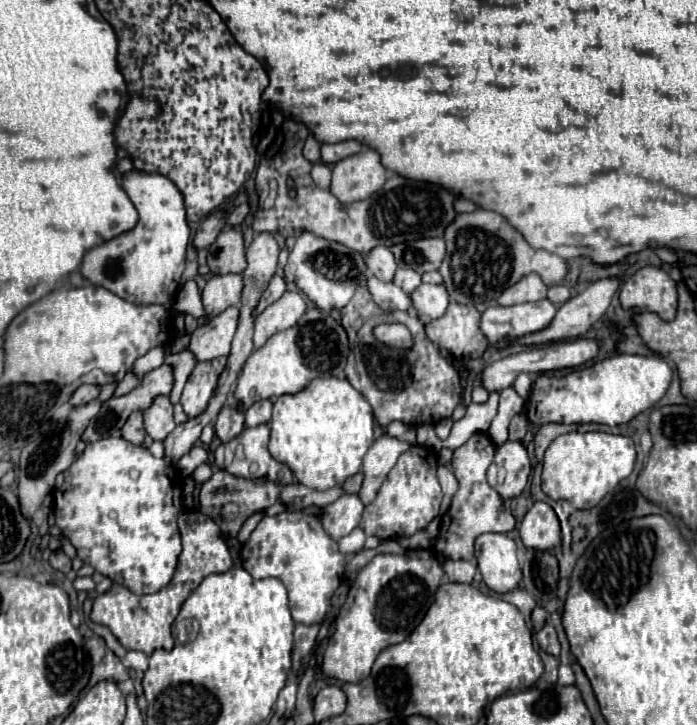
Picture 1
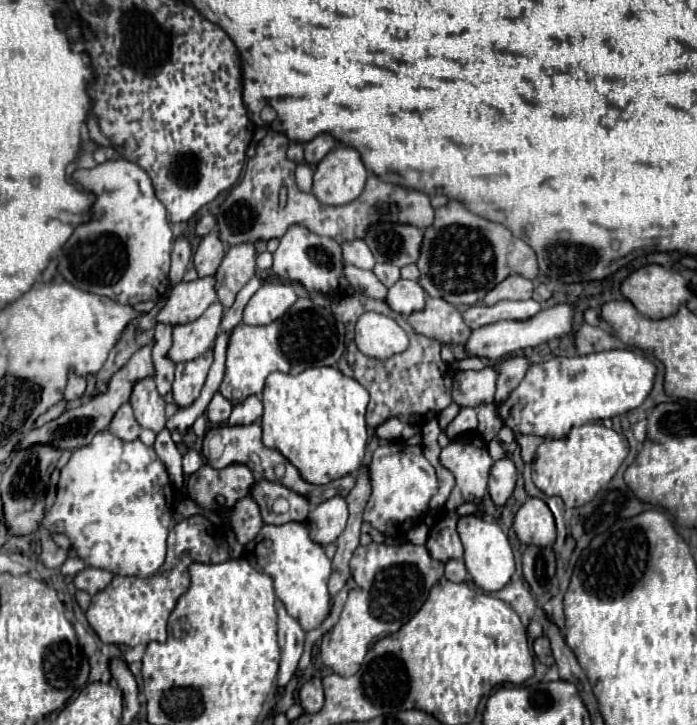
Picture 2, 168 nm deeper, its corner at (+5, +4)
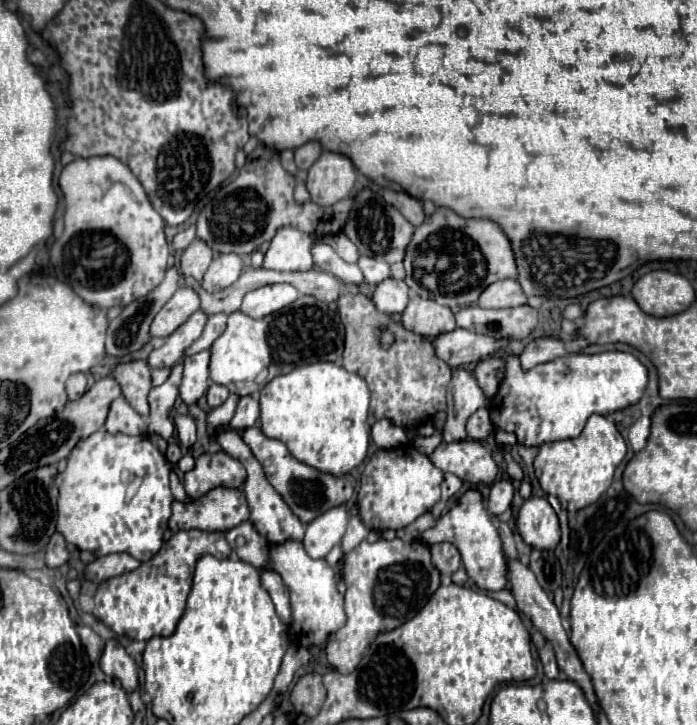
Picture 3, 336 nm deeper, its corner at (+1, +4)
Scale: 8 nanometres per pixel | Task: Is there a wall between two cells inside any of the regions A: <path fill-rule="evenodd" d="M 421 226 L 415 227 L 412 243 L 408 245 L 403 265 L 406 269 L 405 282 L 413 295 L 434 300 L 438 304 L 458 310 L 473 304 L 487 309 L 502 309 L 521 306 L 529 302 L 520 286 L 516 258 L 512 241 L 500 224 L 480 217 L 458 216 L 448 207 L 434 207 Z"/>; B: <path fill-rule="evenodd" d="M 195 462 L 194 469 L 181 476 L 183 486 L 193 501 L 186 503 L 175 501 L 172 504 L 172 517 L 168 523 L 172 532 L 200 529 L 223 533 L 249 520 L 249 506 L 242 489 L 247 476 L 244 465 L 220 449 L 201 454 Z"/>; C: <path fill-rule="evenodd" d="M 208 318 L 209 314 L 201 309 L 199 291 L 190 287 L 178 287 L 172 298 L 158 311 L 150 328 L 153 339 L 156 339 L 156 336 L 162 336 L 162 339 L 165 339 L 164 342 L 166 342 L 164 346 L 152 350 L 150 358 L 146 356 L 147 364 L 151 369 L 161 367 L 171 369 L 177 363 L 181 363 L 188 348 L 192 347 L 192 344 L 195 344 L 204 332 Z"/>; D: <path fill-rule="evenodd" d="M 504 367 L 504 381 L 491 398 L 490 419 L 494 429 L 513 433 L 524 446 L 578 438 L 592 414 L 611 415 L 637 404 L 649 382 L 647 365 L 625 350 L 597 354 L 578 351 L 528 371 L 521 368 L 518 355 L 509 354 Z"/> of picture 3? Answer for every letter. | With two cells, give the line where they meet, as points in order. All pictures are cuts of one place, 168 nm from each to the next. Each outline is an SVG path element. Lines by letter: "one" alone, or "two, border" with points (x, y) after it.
A: two, border (516, 279), (497, 279), (490, 283), (481, 292), (477, 303)
B: two, border (241, 488), (214, 487), (203, 496), (193, 500)
C: two, border (200, 309), (194, 311), (164, 338)
D: one

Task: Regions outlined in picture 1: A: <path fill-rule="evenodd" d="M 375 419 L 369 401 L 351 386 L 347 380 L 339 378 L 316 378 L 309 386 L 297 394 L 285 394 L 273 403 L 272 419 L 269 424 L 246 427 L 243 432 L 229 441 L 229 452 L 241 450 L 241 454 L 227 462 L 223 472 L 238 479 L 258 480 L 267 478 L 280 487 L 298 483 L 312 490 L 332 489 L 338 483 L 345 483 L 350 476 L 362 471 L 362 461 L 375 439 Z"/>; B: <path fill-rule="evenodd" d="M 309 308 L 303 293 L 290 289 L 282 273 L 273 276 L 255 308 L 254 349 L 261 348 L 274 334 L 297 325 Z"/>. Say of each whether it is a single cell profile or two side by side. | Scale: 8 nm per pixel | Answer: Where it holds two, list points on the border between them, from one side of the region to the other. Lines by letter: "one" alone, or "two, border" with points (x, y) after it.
A: two, border (269, 424), (268, 451), (275, 459), (284, 463), (290, 469), (295, 481)
B: two, border (290, 289), (273, 302), (256, 315)

